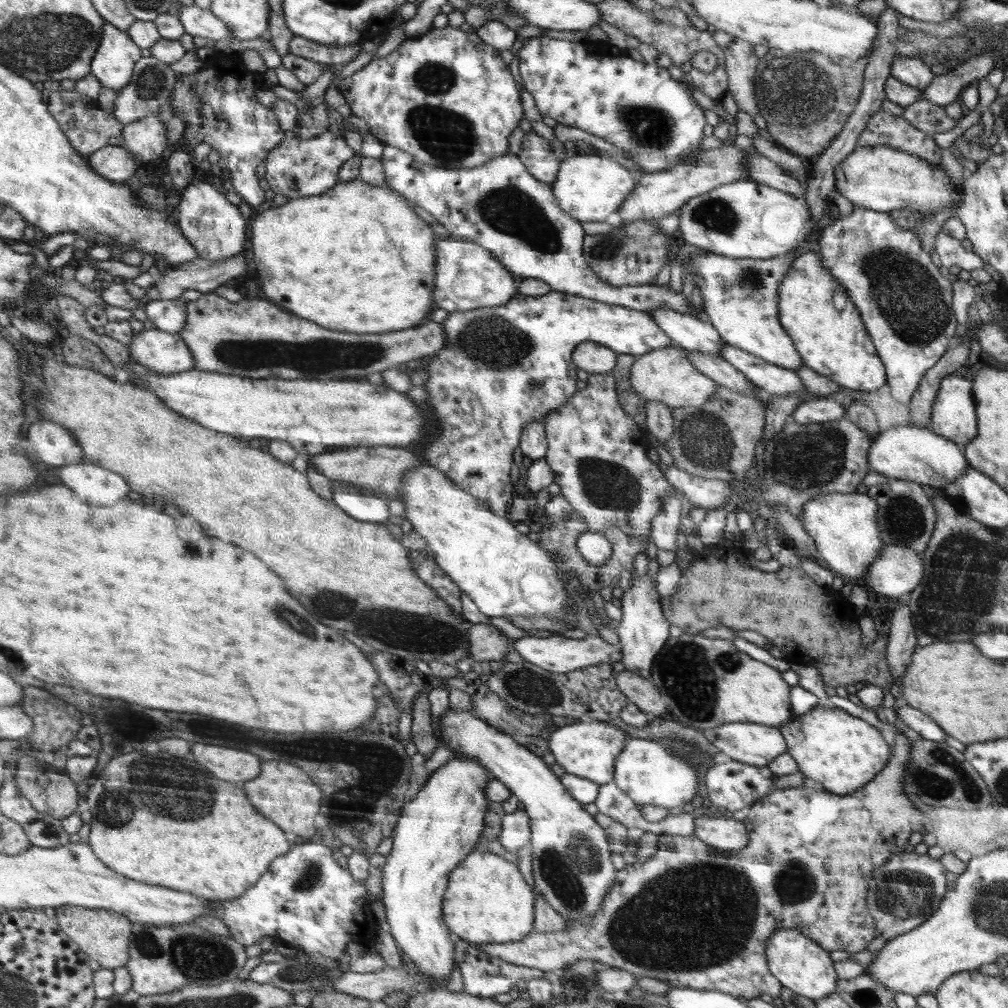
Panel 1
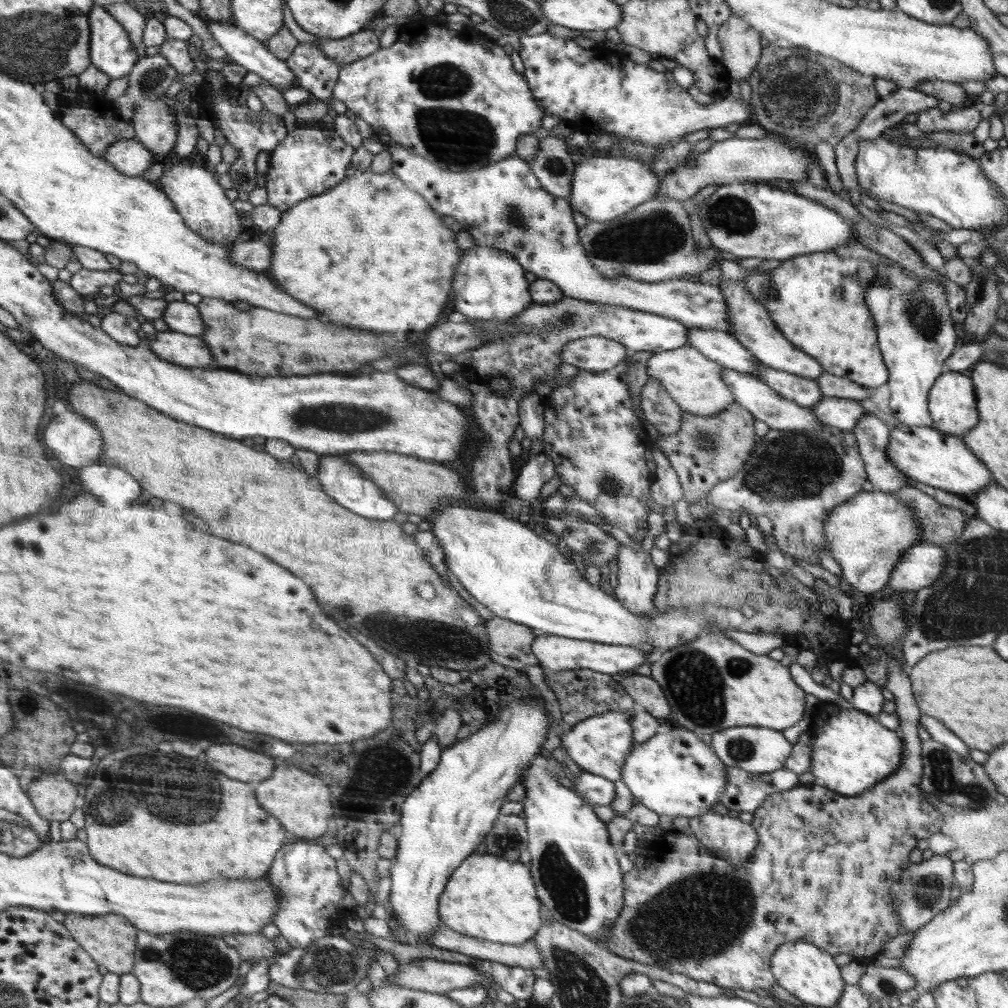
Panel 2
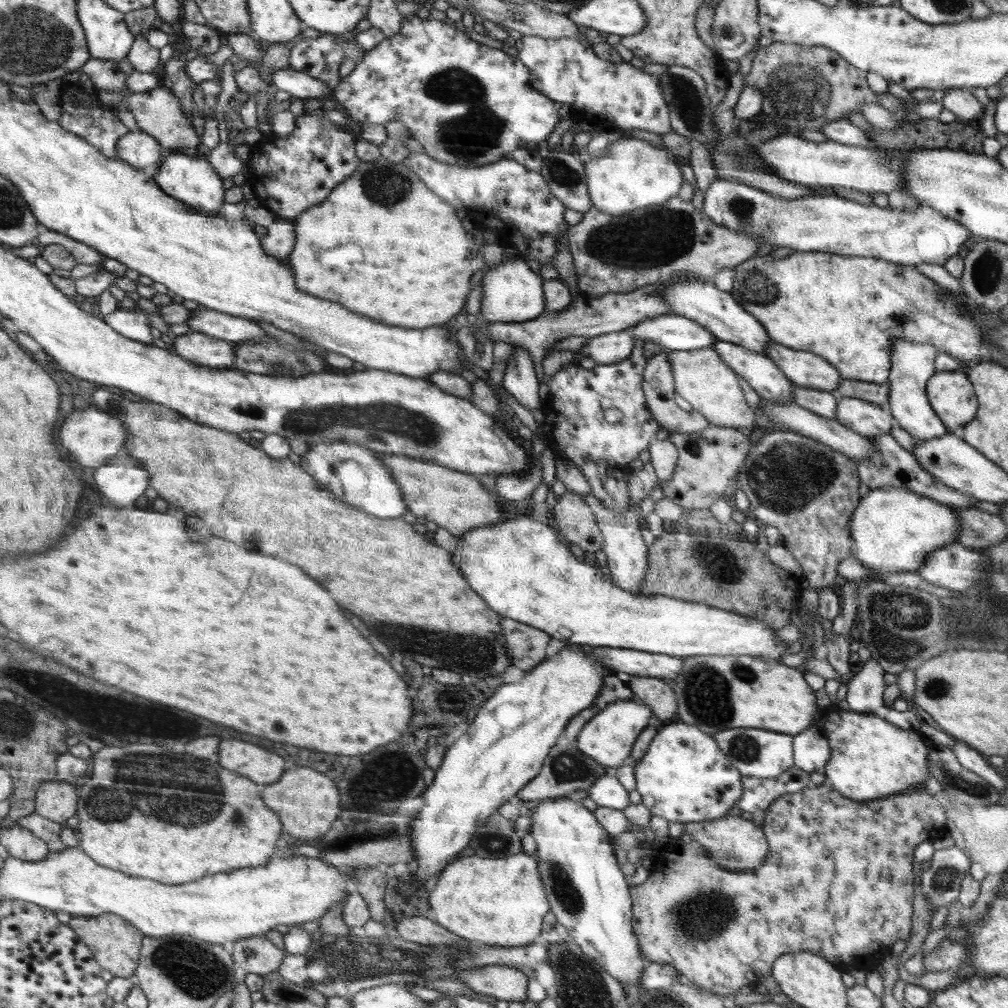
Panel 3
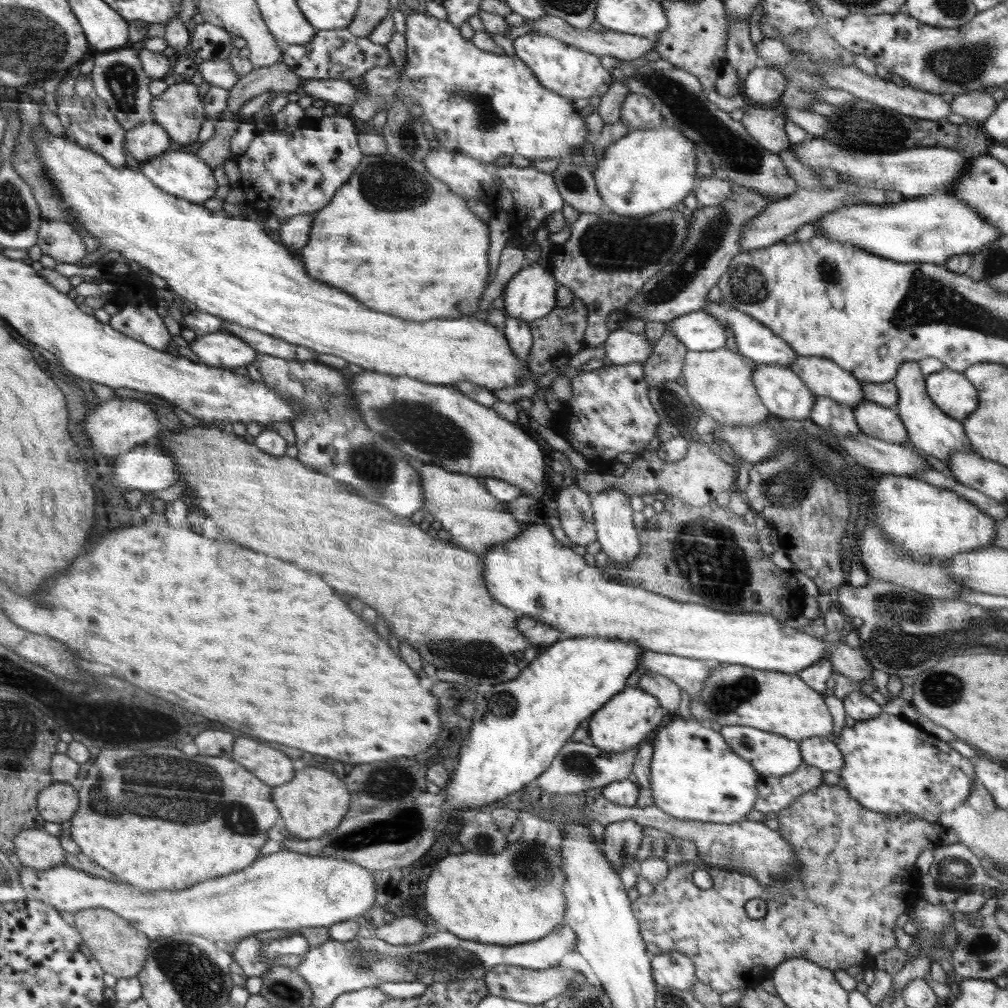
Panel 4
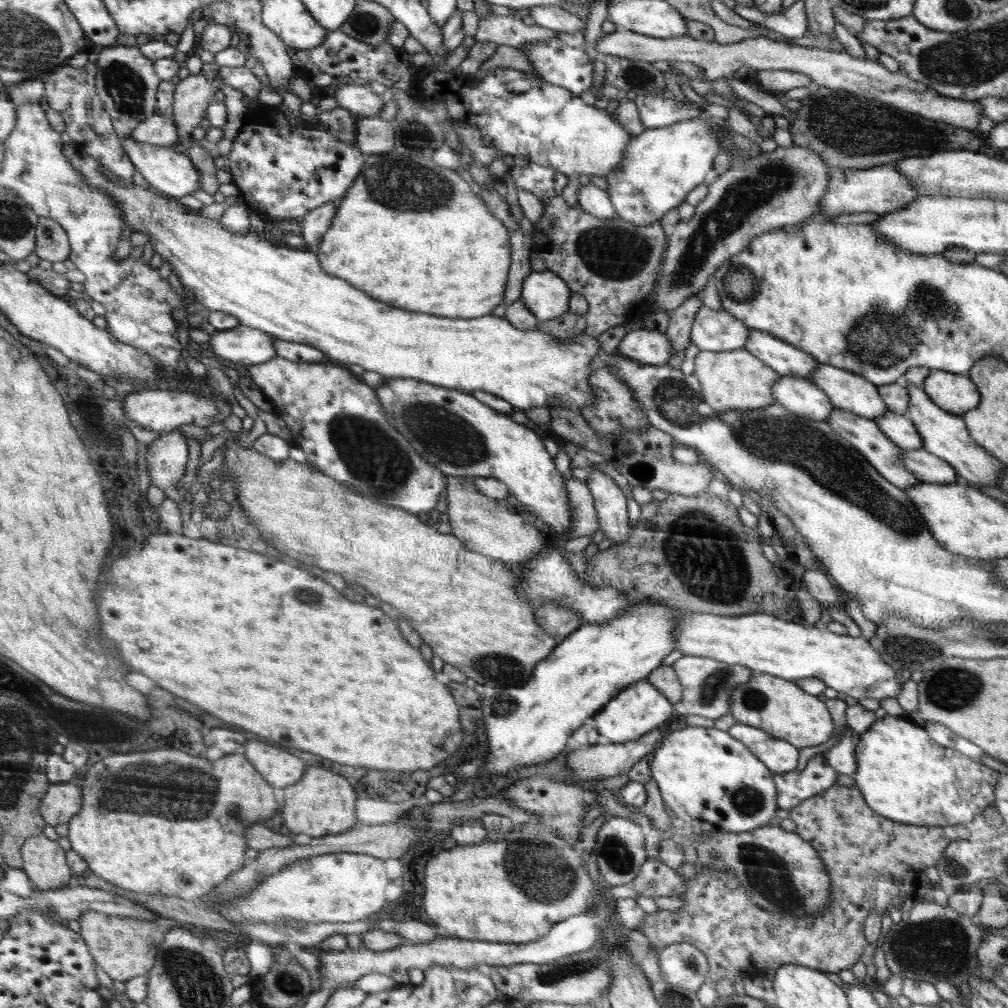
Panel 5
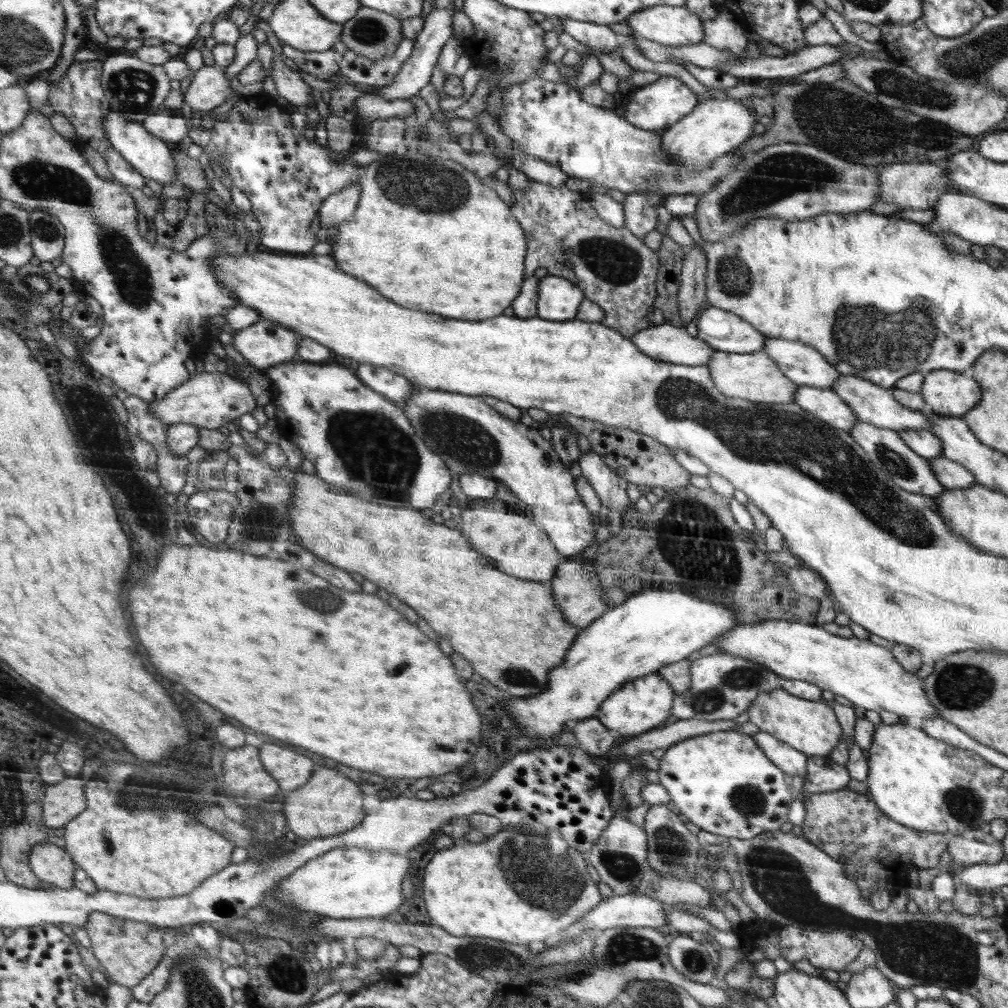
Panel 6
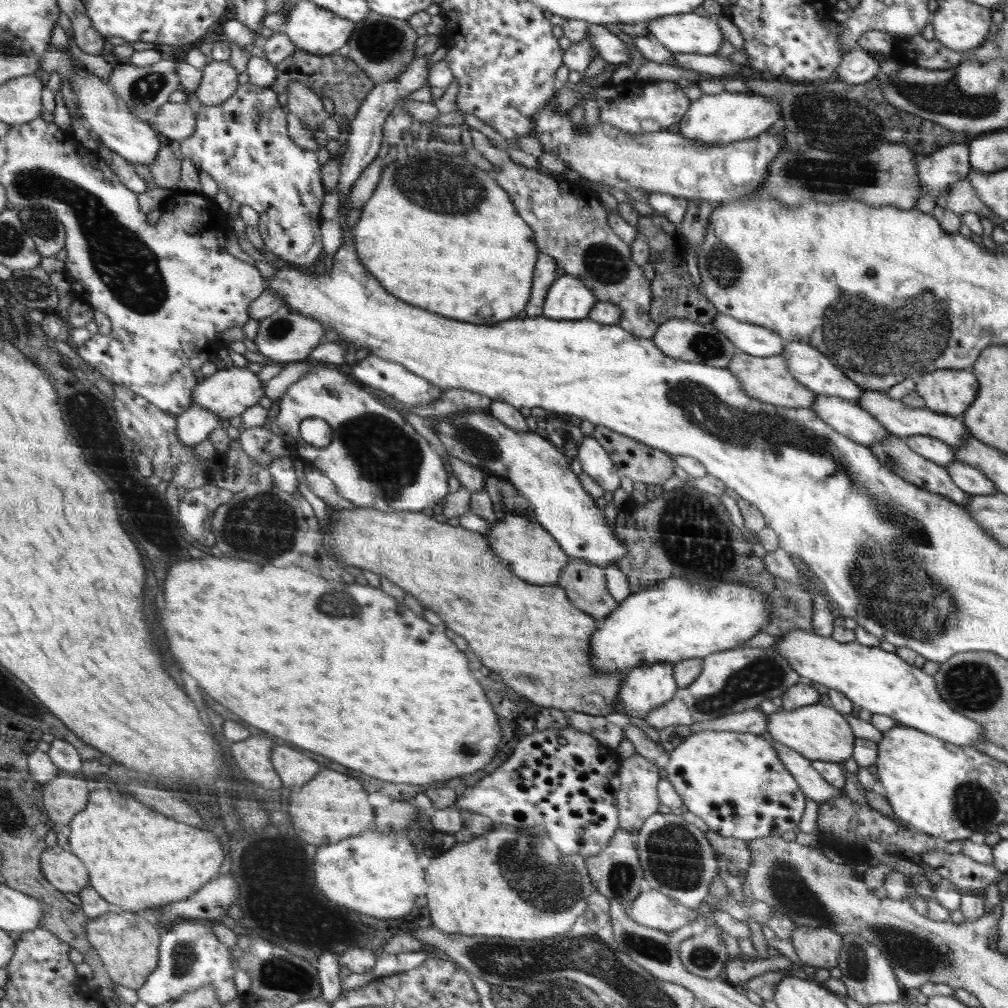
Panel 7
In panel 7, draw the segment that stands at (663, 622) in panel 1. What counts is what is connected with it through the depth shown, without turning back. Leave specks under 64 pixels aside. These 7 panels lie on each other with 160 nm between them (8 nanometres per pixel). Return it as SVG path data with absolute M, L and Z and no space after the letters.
M582 436L582 443L576 454L582 473L588 474L592 480L598 481L603 489L613 492L620 488L620 478L616 474L616 466L606 449L592 436Z

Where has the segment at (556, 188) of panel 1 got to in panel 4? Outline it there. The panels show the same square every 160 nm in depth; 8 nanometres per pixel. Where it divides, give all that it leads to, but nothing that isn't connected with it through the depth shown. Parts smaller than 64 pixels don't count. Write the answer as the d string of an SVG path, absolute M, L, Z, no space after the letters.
M665 126L654 130L631 130L609 145L598 159L593 179L603 204L622 216L648 216L668 210L686 198L696 178L696 143L679 128Z

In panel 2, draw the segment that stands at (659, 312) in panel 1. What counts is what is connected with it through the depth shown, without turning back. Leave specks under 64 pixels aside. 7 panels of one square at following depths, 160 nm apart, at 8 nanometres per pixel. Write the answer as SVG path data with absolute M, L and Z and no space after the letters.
M694 327L688 329L690 329L690 336L688 336L687 346L718 361L726 369L757 376L755 372L762 364L751 352L748 352L746 345L738 338L719 330Z

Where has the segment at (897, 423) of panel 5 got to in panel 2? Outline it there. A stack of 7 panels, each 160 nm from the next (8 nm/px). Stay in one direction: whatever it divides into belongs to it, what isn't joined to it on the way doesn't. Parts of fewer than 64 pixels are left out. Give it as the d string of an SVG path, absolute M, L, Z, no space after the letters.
M822 397L822 402L811 410L822 425L848 431L853 431L858 420L868 414L860 402L836 397Z

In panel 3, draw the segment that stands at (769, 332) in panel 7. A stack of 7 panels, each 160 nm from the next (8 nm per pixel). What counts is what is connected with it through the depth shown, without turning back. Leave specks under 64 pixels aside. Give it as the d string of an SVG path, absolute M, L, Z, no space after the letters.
M673 313L644 319L630 329L634 340L651 340L670 351L695 351L712 347L718 342L715 333L698 321Z

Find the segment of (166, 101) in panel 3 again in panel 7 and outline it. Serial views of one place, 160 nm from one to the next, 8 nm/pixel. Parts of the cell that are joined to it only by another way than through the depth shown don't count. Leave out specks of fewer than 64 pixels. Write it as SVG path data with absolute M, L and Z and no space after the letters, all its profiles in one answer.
M210 61L204 69L204 78L196 94L204 106L218 106L238 90L238 72L228 61Z

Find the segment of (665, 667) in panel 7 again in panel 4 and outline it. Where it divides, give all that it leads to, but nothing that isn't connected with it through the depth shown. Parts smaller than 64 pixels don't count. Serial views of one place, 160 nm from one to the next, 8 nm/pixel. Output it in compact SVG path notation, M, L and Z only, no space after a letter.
M628 685L618 695L614 696L604 707L600 707L590 716L588 740L602 750L626 752L642 742L664 718L664 710L654 693L644 692L642 688Z

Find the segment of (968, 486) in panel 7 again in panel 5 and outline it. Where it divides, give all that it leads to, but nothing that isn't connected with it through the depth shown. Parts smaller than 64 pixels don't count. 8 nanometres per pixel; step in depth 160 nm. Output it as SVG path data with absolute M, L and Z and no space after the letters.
M923 448L916 450L903 449L902 463L908 472L918 476L924 483L954 483L956 470L948 462L926 452Z

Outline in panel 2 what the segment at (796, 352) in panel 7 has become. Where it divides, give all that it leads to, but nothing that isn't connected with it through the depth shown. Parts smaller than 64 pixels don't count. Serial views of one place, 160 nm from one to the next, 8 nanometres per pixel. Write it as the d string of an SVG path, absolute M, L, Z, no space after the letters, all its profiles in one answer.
M387 142L386 150L392 159L391 171L410 185L416 193L424 197L424 201L431 205L441 215L452 216L462 224L462 231L468 232L478 247L492 247L510 253L519 261L527 273L532 273L538 279L550 280L560 288L564 296L583 301L616 305L642 312L656 313L660 316L671 317L687 325L689 328L703 328L727 332L734 331L734 321L730 317L726 296L722 289L712 284L695 282L689 278L678 277L660 282L642 282L628 277L608 278L591 264L586 249L582 248L578 240L578 228L574 224L572 210L568 202L561 197L554 197L540 184L538 177L530 163L518 156L507 157L496 164L489 164L475 171L452 172L441 169L439 165L429 161L426 157L409 148Z

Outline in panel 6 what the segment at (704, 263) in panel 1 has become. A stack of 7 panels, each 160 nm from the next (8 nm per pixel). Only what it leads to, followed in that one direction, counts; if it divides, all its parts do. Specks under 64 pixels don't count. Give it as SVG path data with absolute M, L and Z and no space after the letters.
M840 374L838 384L831 388L842 401L852 409L854 415L858 416L858 421L868 422L879 428L888 428L891 430L927 430L934 427L932 420L922 411L908 409L907 406L900 405L895 400L894 394L890 389L882 388L872 381L864 380L857 376Z

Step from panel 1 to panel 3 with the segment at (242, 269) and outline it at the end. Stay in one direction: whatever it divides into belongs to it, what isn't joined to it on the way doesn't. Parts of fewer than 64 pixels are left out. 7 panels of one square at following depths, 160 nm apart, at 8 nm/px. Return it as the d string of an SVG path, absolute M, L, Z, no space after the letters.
M276 218L267 230L262 231L265 253L270 253L282 261L286 261L292 252L295 240L295 219L288 221Z

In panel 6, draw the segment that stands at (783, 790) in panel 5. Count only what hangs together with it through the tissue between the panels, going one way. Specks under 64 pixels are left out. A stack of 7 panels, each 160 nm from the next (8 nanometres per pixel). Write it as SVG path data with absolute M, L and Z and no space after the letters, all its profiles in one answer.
M807 755L807 775L804 779L803 794L797 794L797 797L802 800L810 794L844 789L850 779L851 776L845 767L833 762L830 755Z

